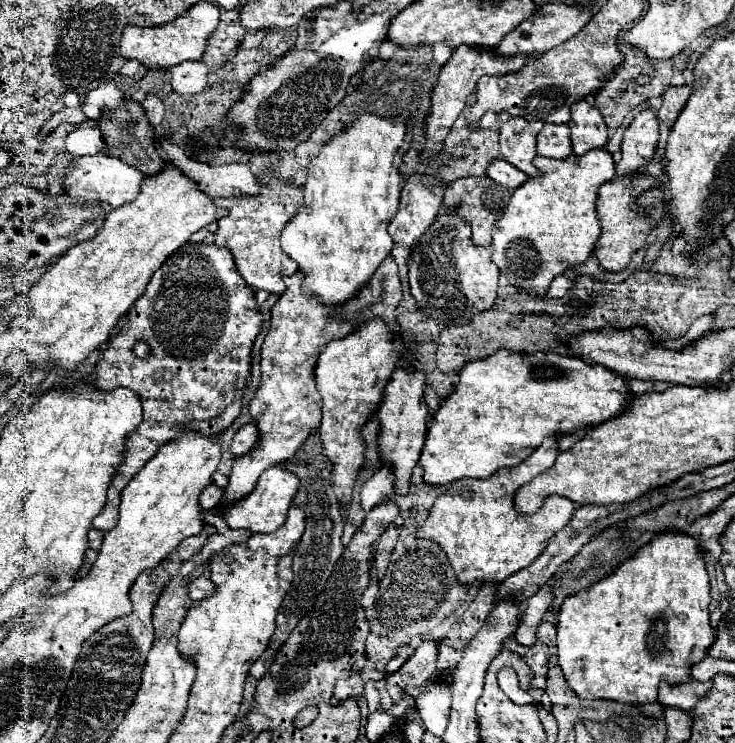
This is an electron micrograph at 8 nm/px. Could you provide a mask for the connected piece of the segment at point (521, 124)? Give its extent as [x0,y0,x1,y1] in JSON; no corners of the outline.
[499,118,544,176]

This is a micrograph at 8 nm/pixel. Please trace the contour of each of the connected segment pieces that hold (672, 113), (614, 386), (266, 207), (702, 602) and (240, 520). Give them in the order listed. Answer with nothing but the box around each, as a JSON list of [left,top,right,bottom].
[[657,86,691,128],[419,350,629,486],[215,170,303,294],[557,532,715,718],[221,464,299,532]]

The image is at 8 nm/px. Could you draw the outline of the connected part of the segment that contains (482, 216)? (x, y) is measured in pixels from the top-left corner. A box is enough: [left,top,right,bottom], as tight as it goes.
[445,176,511,246]

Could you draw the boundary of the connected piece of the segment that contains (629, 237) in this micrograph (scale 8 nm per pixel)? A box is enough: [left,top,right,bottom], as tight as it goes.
[593,174,665,272]

